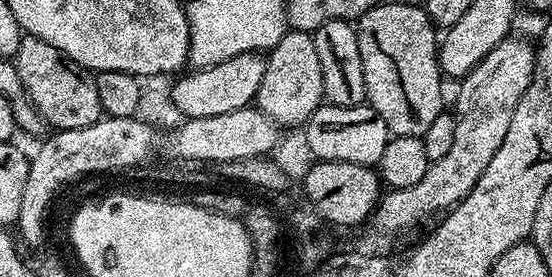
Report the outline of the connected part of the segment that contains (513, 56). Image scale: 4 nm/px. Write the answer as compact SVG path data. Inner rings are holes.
M510 36L504 38L473 71L460 79L457 90L457 110L453 114L455 120L455 140L451 149L440 160L430 162L427 176L415 184L415 188L389 190L382 193L381 201L373 212L372 225L386 230L389 234L397 234L400 230L409 230L417 226L428 214L440 215L462 202L475 188L479 176L483 176L483 168L491 164L491 156L499 152L499 144L507 137L507 127L511 124L511 116L515 116L515 107L523 100L523 92L527 92L527 84L531 84L535 50L521 38Z

